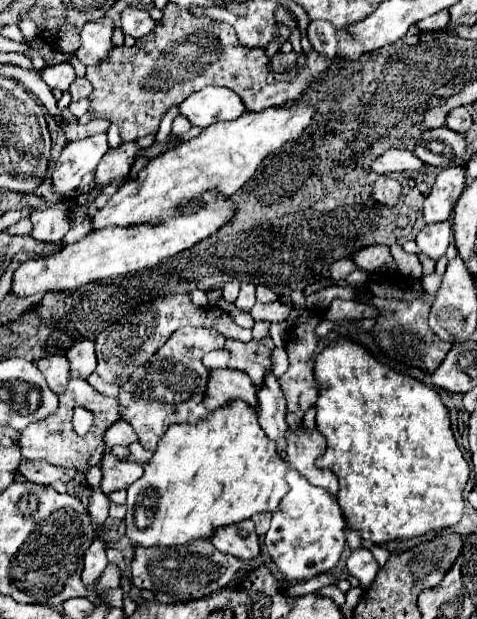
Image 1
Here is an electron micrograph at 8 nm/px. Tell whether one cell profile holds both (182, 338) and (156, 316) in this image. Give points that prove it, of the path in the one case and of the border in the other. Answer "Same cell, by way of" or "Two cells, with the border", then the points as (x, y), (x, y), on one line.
Two cells, with the border (136, 371), (140, 366), (148, 363), (153, 358), (153, 355), (167, 342), (167, 339), (182, 326), (191, 324), (196, 328), (215, 330), (226, 338)

